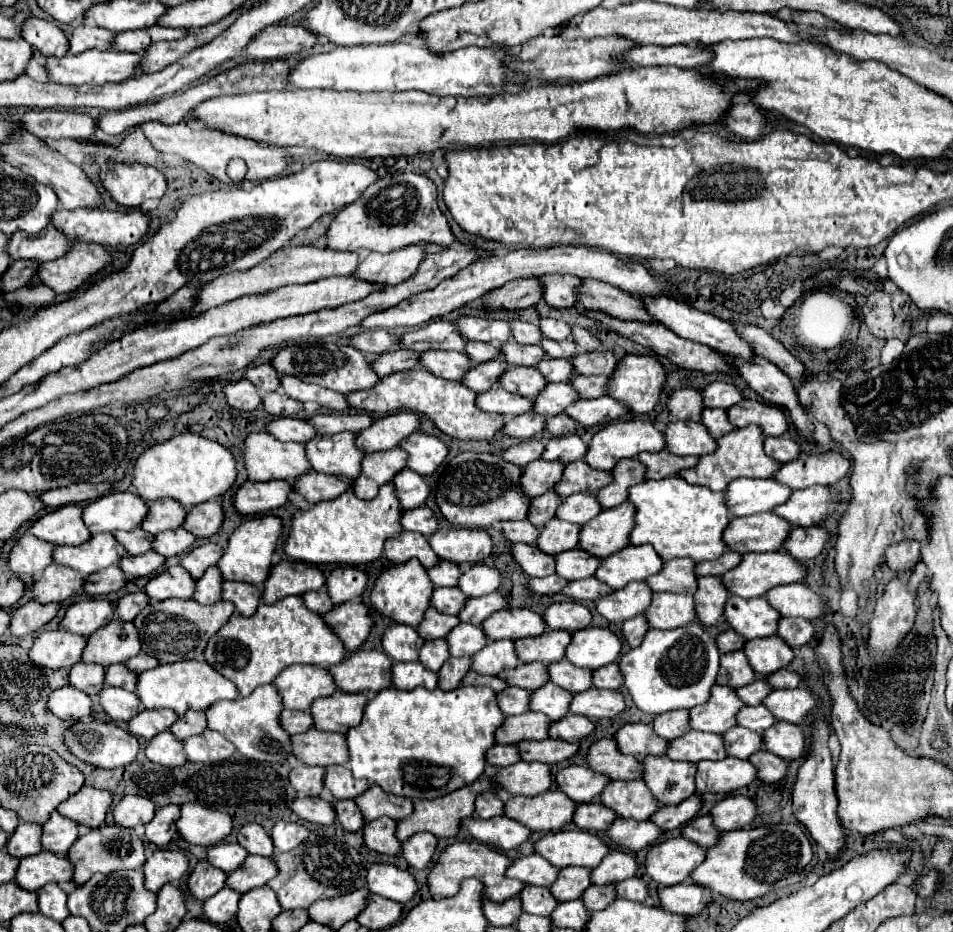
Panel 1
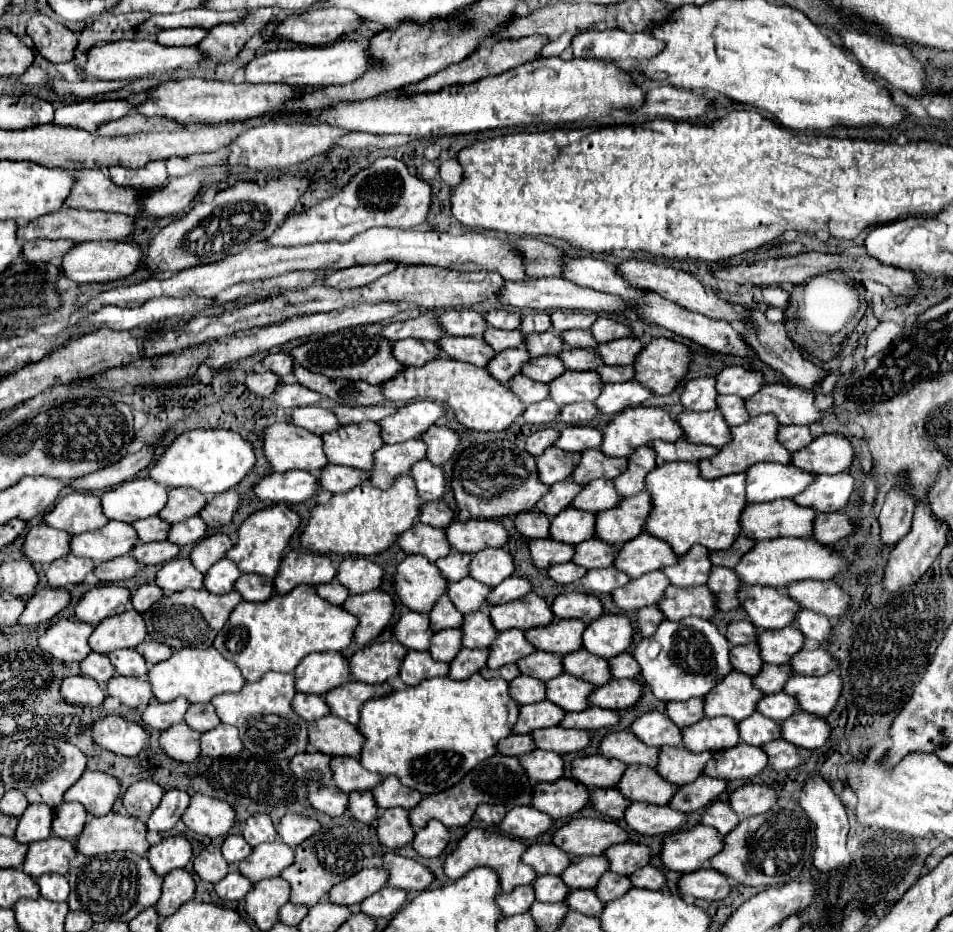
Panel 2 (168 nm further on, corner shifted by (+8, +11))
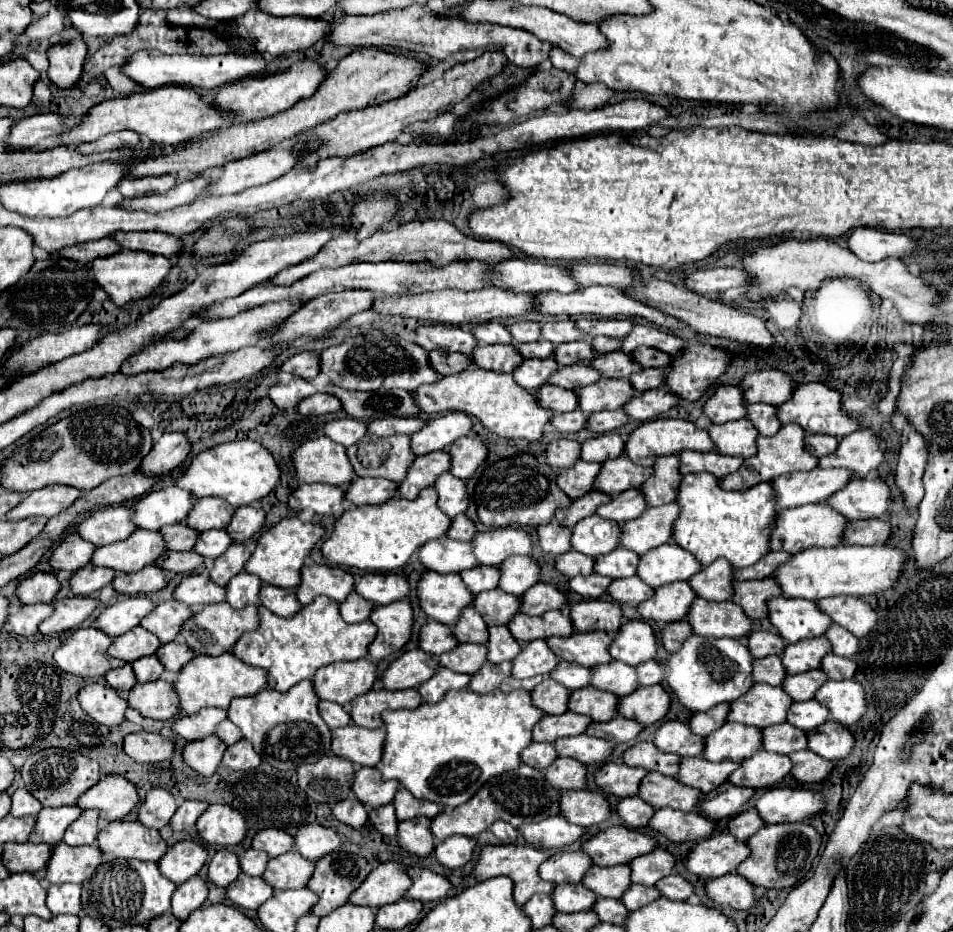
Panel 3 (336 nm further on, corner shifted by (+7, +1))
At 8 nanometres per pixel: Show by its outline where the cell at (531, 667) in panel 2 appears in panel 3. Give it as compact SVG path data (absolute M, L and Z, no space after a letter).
M561 661L559 665L559 683L565 685L567 689L581 689L589 685L589 669L575 665L575 663L567 663Z

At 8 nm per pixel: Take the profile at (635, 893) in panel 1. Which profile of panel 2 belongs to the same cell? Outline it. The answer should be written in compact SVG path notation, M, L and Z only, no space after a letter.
M644 867L632 875L632 885L634 887L646 887L646 889L662 889L666 885L666 875L658 867Z

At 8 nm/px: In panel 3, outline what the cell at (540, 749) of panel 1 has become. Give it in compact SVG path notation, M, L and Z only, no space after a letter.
M589 735L563 737L563 739L557 739L553 745L555 745L559 757L571 757L585 765L601 763L613 751L613 745L609 741L599 739L599 737L589 737Z

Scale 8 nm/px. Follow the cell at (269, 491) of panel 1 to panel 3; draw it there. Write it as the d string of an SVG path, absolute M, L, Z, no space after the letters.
M305 483L299 485L291 495L287 505L295 511L311 509L319 515L339 515L343 513L343 487L325 485L325 483Z

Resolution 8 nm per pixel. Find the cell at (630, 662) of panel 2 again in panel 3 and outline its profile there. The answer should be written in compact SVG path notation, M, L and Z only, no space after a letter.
M645 661L645 663L637 665L635 669L637 669L637 679L639 679L639 685L641 687L661 683L661 679L663 679L663 669L655 661Z

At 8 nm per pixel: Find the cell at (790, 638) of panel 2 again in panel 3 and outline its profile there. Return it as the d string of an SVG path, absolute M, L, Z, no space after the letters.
M825 637L805 639L797 641L793 645L787 645L781 653L781 661L785 661L785 669L789 675L805 673L809 669L817 669L821 663L821 657L829 653L829 641Z

